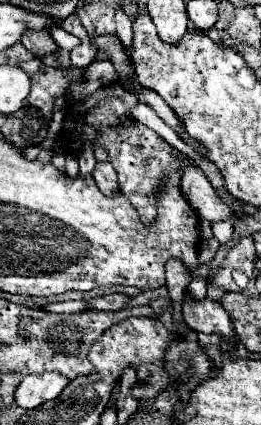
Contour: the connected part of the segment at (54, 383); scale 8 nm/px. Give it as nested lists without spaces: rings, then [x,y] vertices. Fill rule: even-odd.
[[[60,373],[26,375],[16,389],[16,405],[24,409],[34,409],[44,401],[56,399],[66,385],[68,385],[68,379]]]

